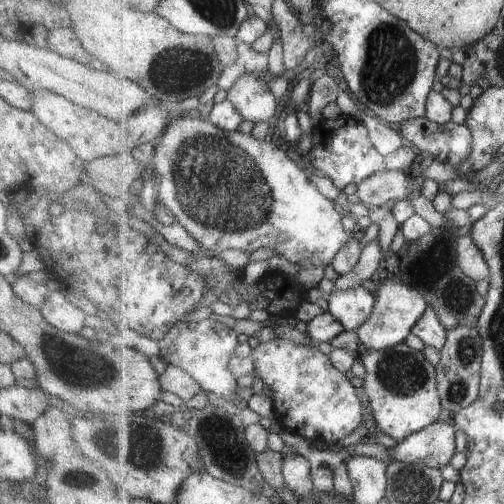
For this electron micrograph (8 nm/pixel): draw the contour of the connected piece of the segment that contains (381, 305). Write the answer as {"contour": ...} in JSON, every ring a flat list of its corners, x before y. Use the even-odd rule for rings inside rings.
{"contour":[[387,278,378,286,374,312,370,320,357,330,362,347,367,350,384,350,403,343,413,333,414,326,425,317,430,306,426,296,402,278]]}

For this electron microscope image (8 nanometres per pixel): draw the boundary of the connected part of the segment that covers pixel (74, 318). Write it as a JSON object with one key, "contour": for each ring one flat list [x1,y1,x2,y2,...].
{"contour":[[62,291,51,292,39,306,49,325,72,334,86,334,84,312,70,302]]}

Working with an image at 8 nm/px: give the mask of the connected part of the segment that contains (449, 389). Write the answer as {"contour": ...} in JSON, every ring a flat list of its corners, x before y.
{"contour":[[460,327,455,328,454,330,451,330,449,332,448,342,447,345,443,348,443,357,442,360,437,364,437,373,439,374,439,391,441,394,441,397,443,398,443,407,445,408,446,415,444,415,443,420,444,421,450,421,452,420,450,413,455,414,455,421,456,421,456,414,458,414,461,410,467,409,471,404,474,404,476,400,478,400,478,397,481,393,481,382,482,382,482,375,483,375,483,354,484,354,484,345,483,345,483,338,480,332,479,327]]}

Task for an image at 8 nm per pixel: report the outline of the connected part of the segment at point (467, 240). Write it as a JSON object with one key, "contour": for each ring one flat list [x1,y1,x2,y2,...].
{"contour":[[464,234,458,240,458,262,460,268,476,282,491,278,491,268,485,259,484,253,481,252,479,246,474,242,472,235]]}

